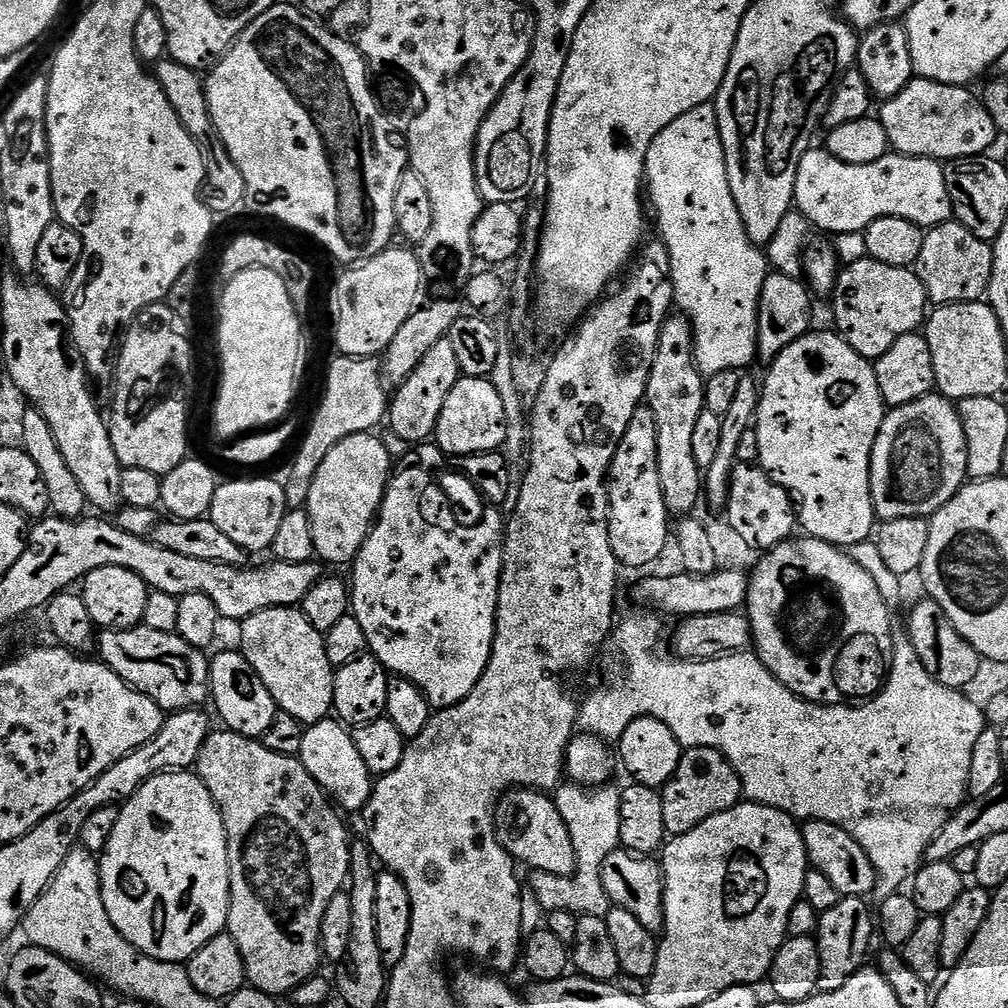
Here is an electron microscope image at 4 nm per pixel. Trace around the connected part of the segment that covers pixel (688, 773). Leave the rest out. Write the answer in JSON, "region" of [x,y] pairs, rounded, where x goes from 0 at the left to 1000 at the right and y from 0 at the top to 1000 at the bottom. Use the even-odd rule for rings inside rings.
{"region":[[[684,742],[676,749],[673,764],[669,764],[657,783],[659,824],[664,830],[681,827],[688,823],[688,819],[700,815],[700,812],[724,804],[735,794],[734,773],[726,757],[707,742]]]}

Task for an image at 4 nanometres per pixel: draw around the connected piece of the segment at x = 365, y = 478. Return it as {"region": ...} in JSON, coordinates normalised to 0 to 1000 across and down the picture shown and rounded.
{"region":[[[369,429],[339,435],[339,438],[335,438],[335,442],[331,442],[323,454],[319,454],[319,462],[315,462],[315,470],[312,470],[304,501],[313,552],[318,557],[342,561],[352,557],[361,535],[369,527],[377,499],[381,497],[381,487],[385,484],[385,474],[390,467],[391,456],[389,460],[384,442]]]}

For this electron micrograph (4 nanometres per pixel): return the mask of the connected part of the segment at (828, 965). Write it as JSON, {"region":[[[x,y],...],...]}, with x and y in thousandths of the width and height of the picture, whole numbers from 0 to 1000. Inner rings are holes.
{"region":[[[839,889],[833,892],[831,899],[813,906],[813,917],[810,921],[808,930],[812,938],[812,950],[813,951],[813,974],[812,977],[814,984],[826,984],[831,978],[839,978],[848,964],[858,959],[861,948],[861,939],[865,937],[865,925],[867,929],[867,905],[861,902],[862,894],[851,889]]]}

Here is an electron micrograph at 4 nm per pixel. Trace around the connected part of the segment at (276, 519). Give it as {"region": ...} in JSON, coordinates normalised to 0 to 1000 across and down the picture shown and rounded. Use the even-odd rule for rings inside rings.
{"region":[[[254,472],[251,476],[215,479],[206,512],[212,522],[216,522],[216,526],[220,526],[220,530],[224,530],[224,534],[229,534],[235,542],[240,542],[243,549],[265,549],[280,522],[280,514],[284,514],[287,506],[281,479],[266,472]]]}

